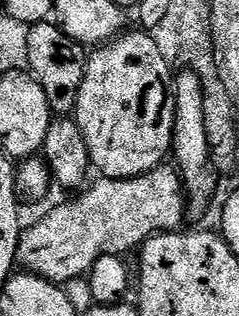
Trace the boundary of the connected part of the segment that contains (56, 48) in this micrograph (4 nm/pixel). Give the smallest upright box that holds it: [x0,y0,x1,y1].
[26,21,87,114]

